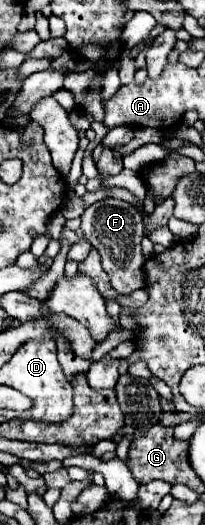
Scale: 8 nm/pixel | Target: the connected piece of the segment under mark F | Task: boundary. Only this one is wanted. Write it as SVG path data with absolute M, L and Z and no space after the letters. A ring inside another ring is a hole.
M107 197L99 203L89 205L81 215L81 231L89 239L89 243L99 251L103 269L109 275L111 285L117 293L129 295L145 285L145 277L143 277L145 257L141 251L143 219L141 213L131 203Z

